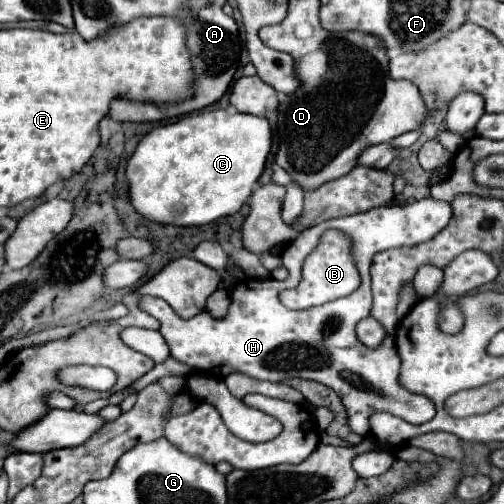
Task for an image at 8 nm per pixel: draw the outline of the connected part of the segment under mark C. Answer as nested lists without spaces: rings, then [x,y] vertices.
[[[215,109],[191,113],[175,123],[159,125],[147,133],[137,145],[127,163],[129,197],[133,207],[151,221],[181,221],[181,223],[213,223],[221,217],[237,213],[257,185],[267,155],[271,151],[271,127],[265,117]]]

